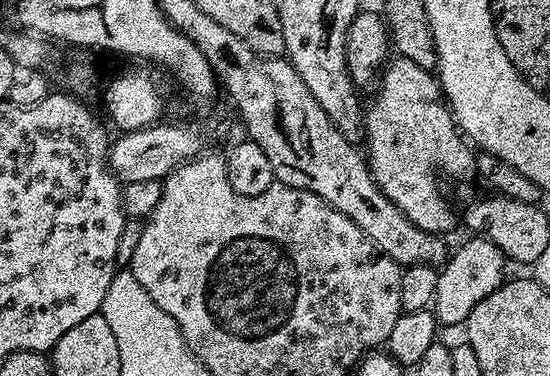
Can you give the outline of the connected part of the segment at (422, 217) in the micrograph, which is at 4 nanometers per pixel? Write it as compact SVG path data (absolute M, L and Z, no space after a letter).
M393 56L383 66L375 89L372 106L368 105L363 114L368 174L382 195L386 195L414 227L448 235L452 224L458 221L458 213L452 210L440 190L440 173L448 177L473 176L477 154L462 136L440 92L439 80L429 70L410 63L405 57Z

